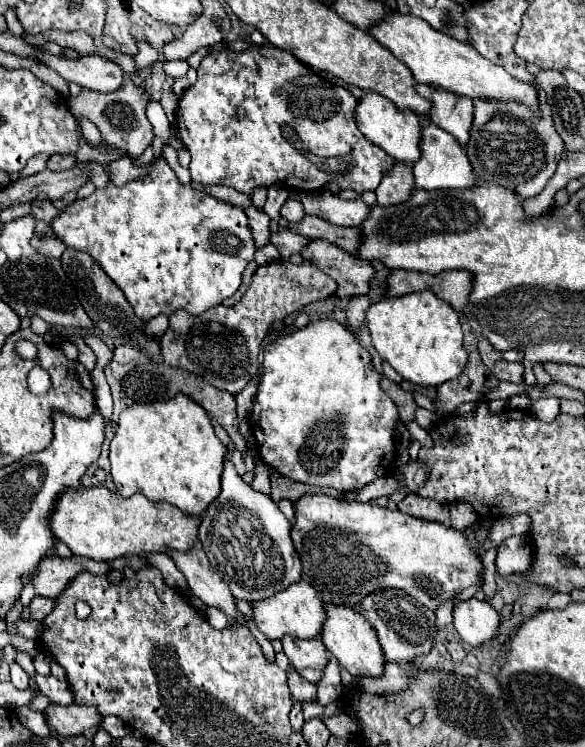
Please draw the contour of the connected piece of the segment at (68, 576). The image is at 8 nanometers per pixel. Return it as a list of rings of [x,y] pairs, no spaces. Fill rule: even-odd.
[[[79,556],[45,558],[39,564],[39,576],[33,578],[33,588],[37,594],[49,596],[49,598],[59,596],[67,588],[67,582],[77,578],[81,572],[103,576],[103,574],[109,574],[111,568],[107,562],[91,562],[89,558],[79,558]]]

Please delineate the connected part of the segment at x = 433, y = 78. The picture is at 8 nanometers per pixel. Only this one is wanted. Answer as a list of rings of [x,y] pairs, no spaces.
[[[391,12],[389,18],[383,20],[383,24],[375,26],[375,30],[369,30],[369,32],[377,42],[389,48],[397,60],[407,64],[415,82],[439,86],[443,90],[449,90],[459,96],[467,96],[471,100],[489,98],[489,100],[499,100],[499,102],[519,102],[531,110],[537,110],[539,106],[539,94],[535,86],[513,78],[499,64],[489,62],[477,50],[473,50],[471,44],[453,40],[451,36],[431,28],[421,18],[401,16],[399,12]]]

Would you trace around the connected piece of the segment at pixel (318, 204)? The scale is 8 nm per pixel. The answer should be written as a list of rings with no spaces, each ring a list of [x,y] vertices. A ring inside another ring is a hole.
[[[329,190],[301,194],[301,204],[305,214],[319,216],[335,226],[359,226],[371,212],[361,198],[359,200],[343,200]]]

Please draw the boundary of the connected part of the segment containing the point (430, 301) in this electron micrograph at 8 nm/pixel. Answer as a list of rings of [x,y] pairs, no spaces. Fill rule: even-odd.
[[[413,292],[413,294],[393,296],[393,298],[383,298],[379,302],[373,302],[367,308],[367,328],[371,330],[373,346],[379,352],[379,356],[385,362],[389,362],[405,380],[409,380],[413,384],[437,388],[443,382],[447,382],[449,378],[457,378],[463,372],[463,366],[467,362],[459,316],[451,308],[449,302],[441,300],[433,292]]]

